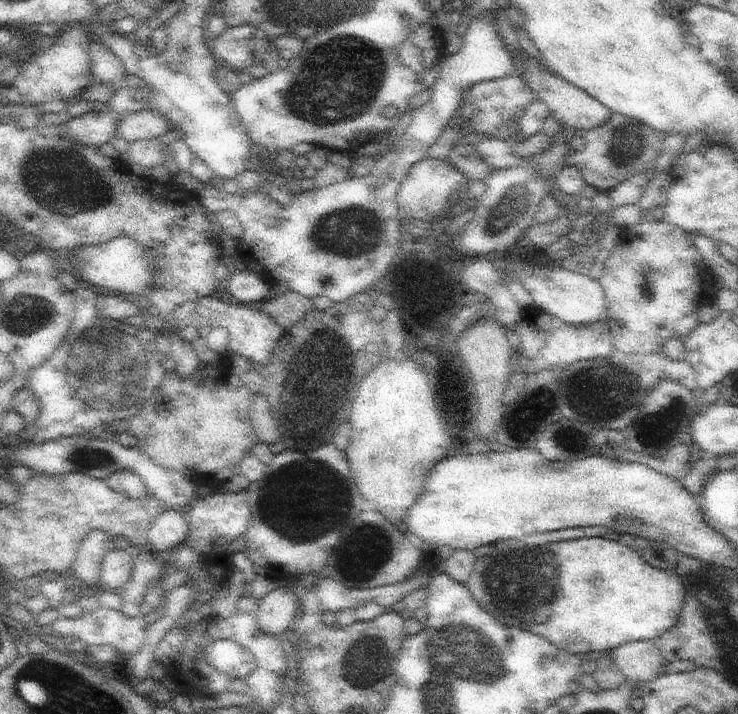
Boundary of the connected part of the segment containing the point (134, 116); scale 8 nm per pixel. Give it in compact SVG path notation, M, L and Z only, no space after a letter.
M151 107L120 117L114 137L131 145L142 139L157 139L170 128L167 120Z

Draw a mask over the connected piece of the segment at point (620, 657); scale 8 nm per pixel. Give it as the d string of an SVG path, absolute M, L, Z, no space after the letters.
M654 641L624 643L613 652L615 662L626 679L652 682L668 674L670 663Z

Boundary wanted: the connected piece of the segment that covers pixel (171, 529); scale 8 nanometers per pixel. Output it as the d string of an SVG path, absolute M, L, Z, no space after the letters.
M170 508L152 523L147 536L148 548L158 554L168 552L180 546L188 538L189 528L186 510Z

